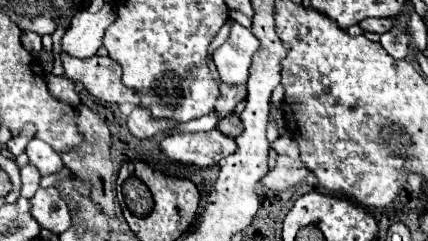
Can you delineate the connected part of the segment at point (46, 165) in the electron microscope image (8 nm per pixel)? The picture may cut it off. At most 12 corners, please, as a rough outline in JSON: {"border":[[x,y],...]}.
{"border":[[32,138],[26,146],[30,164],[42,176],[60,172],[60,154]]}

